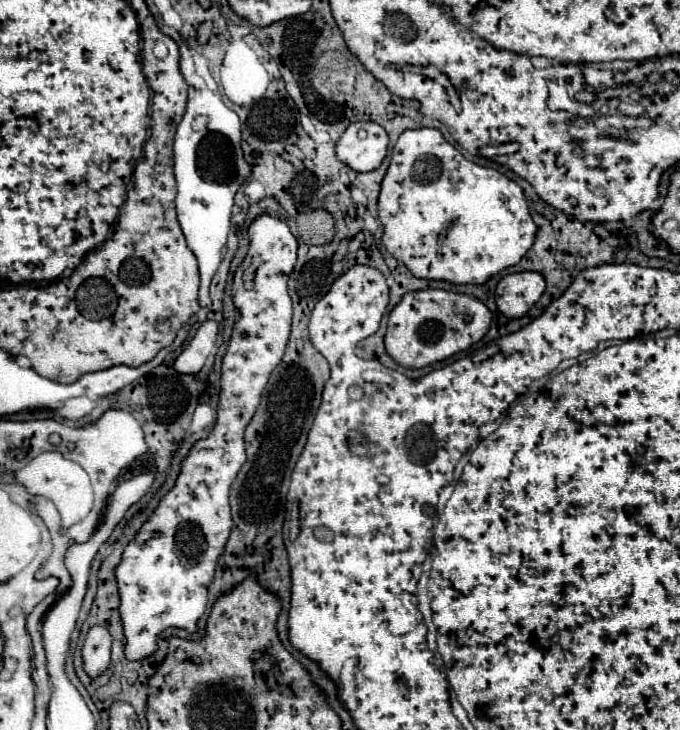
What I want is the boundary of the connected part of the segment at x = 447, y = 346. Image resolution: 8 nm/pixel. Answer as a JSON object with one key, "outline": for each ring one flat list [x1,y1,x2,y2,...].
{"outline":[[430,287,424,291,406,293,402,301,392,309,384,343,388,355,398,365,420,369,444,361,468,349,472,343,478,343,486,335,490,321,492,313,480,299]]}

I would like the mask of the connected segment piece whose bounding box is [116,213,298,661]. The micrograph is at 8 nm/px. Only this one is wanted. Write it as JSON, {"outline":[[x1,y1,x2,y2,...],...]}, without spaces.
{"outline":[[268,213,252,221,248,237,248,255,232,280,232,301,240,311,240,319,234,323,228,353,222,359,216,425,206,439,192,445,174,487,140,527,134,543,128,543,116,567,120,615,126,635,124,655,130,661,152,655,156,651,156,637,166,627,182,627,188,633,196,631,196,623,208,603,208,585,212,583,216,561,232,530,228,493,240,467,246,463,244,429,288,343,292,301,286,283,296,263,296,237,284,219]]}

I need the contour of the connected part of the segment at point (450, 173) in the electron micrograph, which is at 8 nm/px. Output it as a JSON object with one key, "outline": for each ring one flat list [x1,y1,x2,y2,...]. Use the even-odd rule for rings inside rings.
{"outline":[[410,129,398,137,390,167,381,182,378,219,384,227,384,247,404,263,412,275,456,285,486,283,498,271,516,265,536,237,536,225,528,213,522,187,496,169,468,161,438,129]]}

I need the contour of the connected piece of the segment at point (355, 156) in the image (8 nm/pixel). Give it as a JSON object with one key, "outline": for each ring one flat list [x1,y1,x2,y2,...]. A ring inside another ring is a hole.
{"outline":[[374,121,352,123,336,145,338,159,360,173,378,169,386,151,388,133]]}

